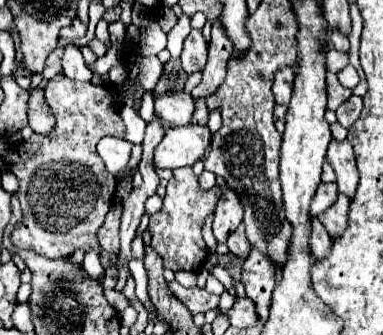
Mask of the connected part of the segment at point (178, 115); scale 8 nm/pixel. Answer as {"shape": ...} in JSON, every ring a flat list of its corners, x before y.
{"shape":[[173,93,155,99,155,111,161,115,169,127,185,127,191,125,191,117,195,111,195,101,189,93]]}

